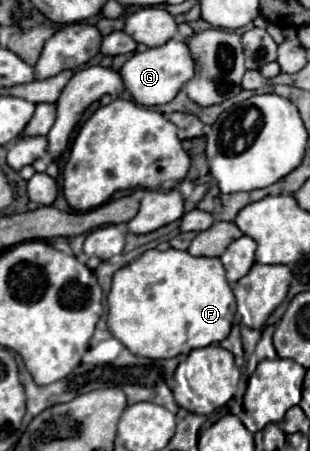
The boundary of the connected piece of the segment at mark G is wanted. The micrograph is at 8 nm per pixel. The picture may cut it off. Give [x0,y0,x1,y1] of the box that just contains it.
[120,39,194,107]

